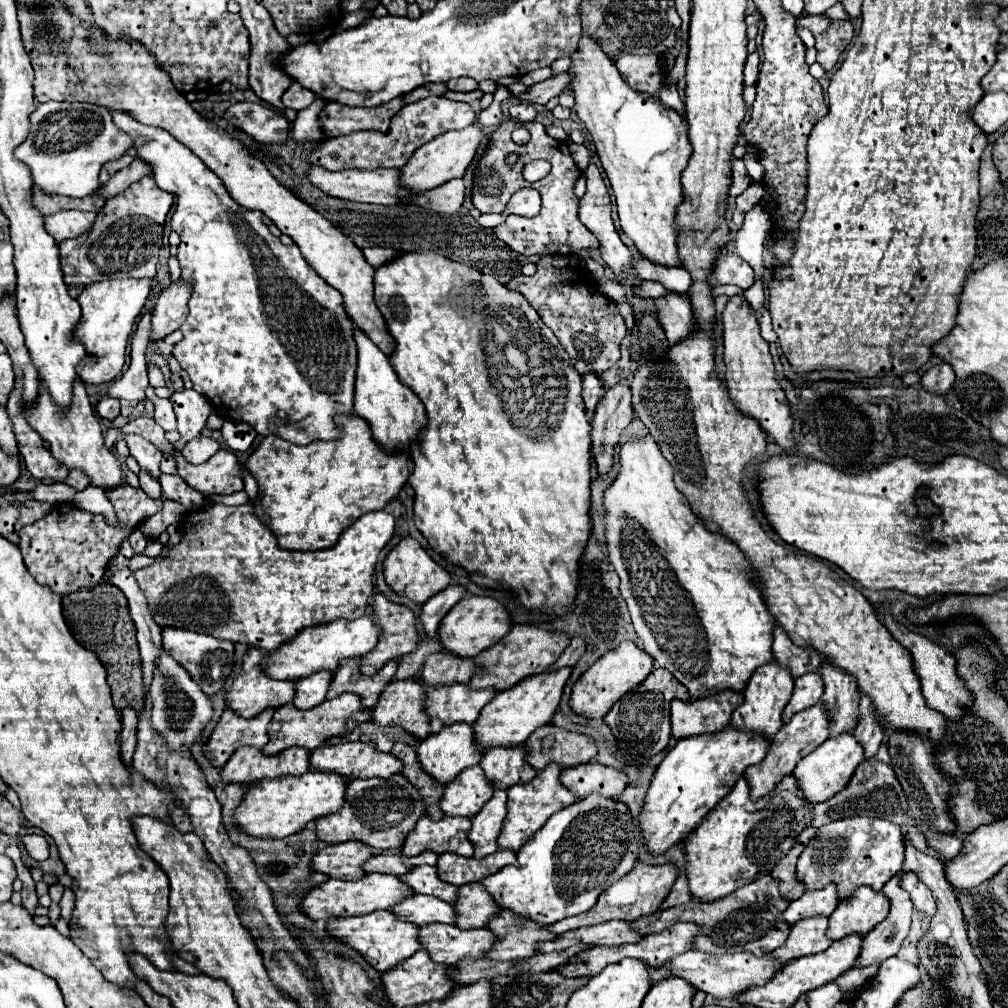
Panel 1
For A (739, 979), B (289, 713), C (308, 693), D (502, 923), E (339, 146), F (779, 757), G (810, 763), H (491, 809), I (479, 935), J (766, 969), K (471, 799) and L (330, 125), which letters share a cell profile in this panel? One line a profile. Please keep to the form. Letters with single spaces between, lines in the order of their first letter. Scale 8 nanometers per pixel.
A J
B
C
D
E
F
G
H
I
K
L

